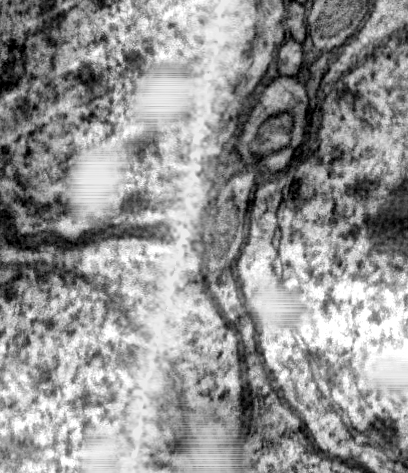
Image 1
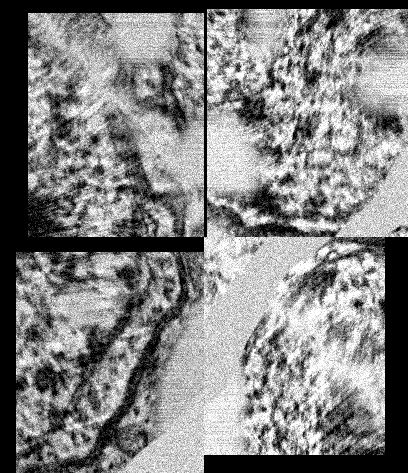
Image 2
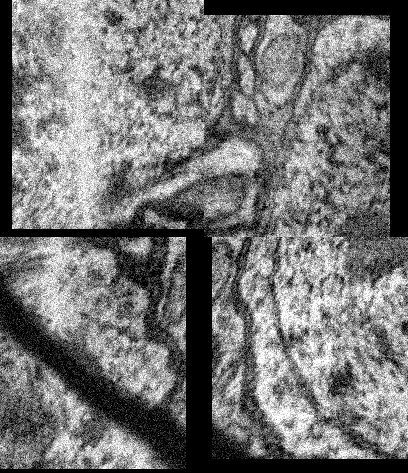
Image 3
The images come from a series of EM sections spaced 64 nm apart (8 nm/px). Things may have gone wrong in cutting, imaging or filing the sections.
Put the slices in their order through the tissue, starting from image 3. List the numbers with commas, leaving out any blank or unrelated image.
3, 2, 1

